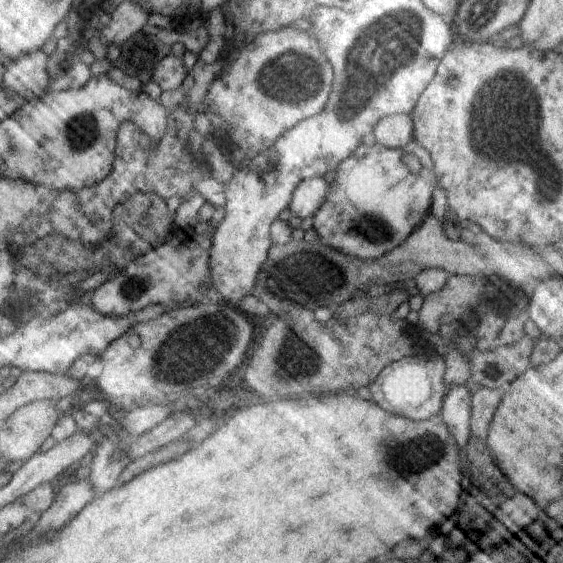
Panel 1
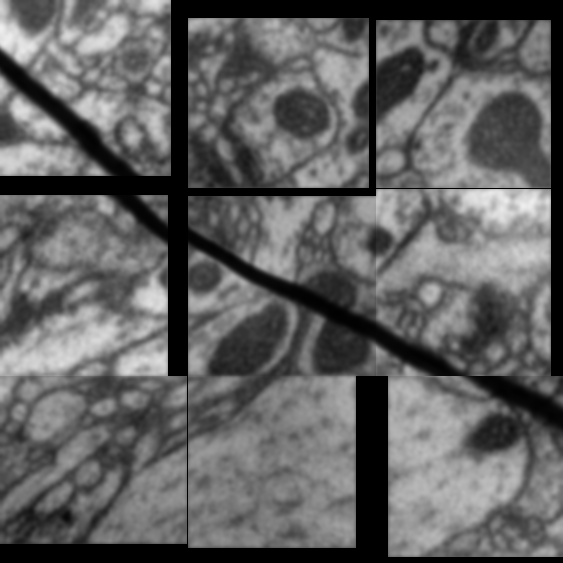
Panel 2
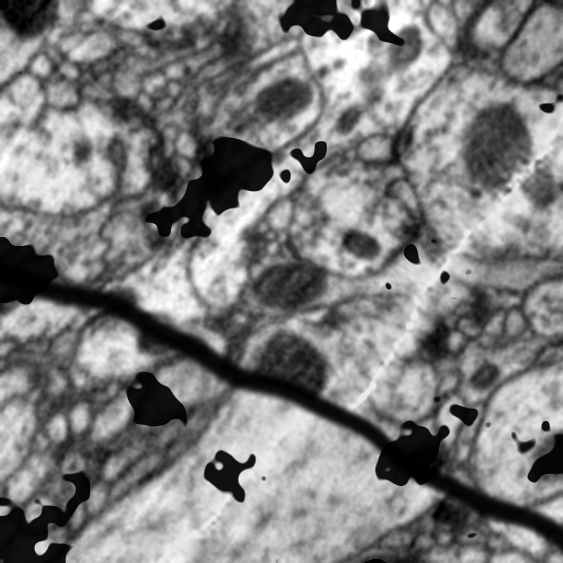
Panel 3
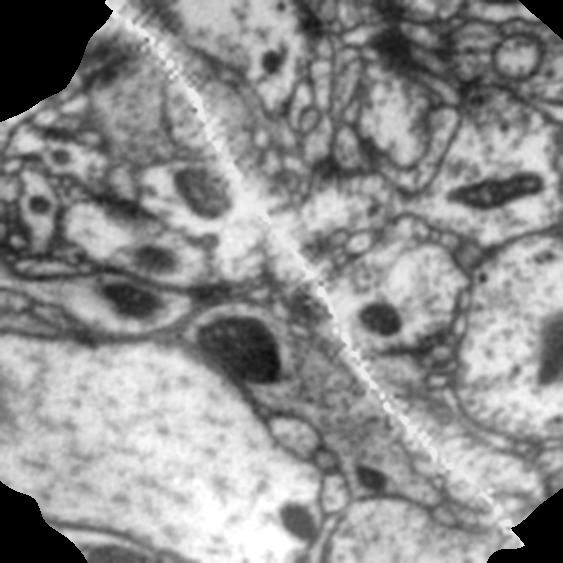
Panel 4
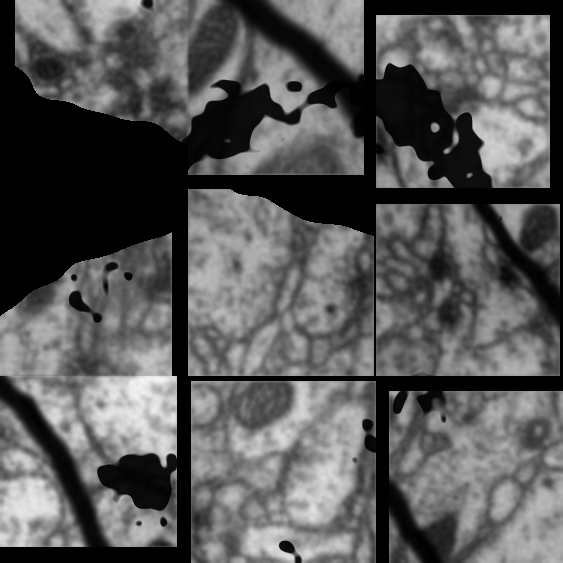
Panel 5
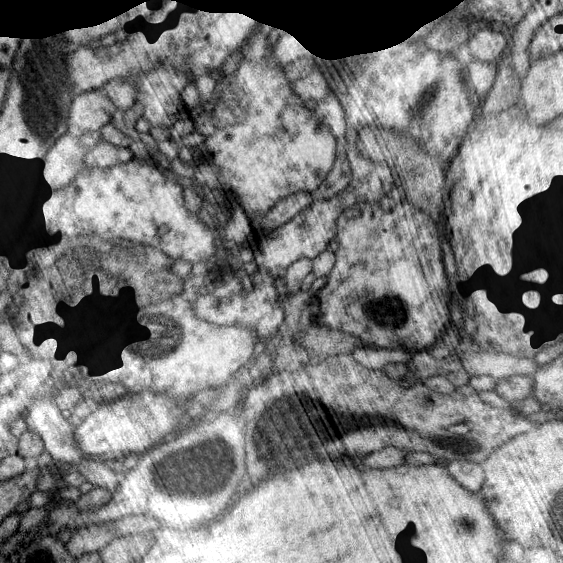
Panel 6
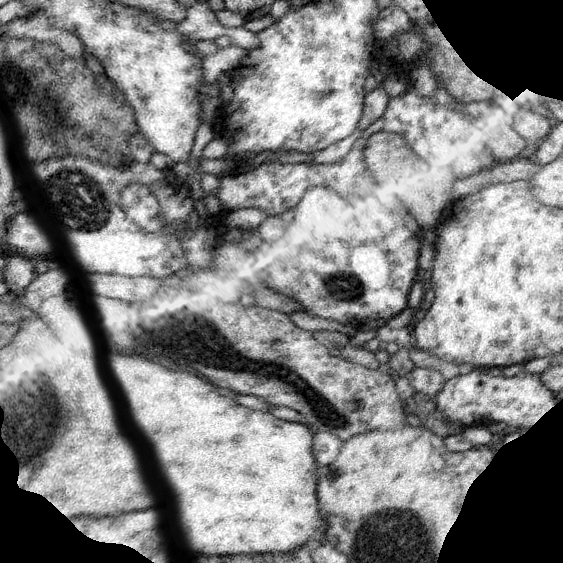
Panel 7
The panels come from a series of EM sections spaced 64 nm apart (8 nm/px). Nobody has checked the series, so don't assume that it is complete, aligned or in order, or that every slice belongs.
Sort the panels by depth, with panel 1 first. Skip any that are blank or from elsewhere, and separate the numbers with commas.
1, 2, 3, 4, 5, 6, 7

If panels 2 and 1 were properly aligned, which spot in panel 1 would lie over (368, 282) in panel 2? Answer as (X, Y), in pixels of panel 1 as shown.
(357, 265)

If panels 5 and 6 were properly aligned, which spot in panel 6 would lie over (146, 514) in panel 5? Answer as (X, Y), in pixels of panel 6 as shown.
(418, 272)

